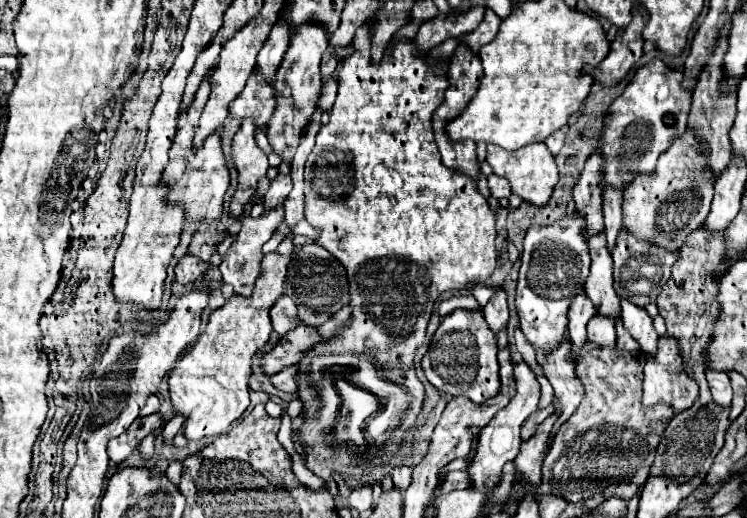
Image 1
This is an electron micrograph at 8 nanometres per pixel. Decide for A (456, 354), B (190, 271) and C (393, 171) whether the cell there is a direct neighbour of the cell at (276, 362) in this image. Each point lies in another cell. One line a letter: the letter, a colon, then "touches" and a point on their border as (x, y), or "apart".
A: apart
B: apart
C: touches (315, 345)

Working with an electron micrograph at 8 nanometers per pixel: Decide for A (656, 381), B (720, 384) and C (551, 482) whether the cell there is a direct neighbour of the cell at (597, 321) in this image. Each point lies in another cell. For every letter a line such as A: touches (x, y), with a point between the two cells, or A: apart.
A: apart
B: apart
C: touches (606, 347)

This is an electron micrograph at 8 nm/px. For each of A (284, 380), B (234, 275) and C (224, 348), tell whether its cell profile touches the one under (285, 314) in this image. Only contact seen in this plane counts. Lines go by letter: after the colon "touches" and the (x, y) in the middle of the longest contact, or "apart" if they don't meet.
A: apart
B: apart
C: touches (269, 311)

